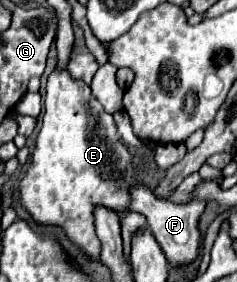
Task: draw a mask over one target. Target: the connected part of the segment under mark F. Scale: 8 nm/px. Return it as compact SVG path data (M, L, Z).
M134 181L130 187L130 209L132 211L140 211L146 215L148 219L148 229L154 233L156 241L160 243L166 259L170 261L170 265L188 265L190 261L196 259L198 255L198 247L200 247L200 233L198 233L198 217L204 211L206 201L190 201L184 205L166 201L166 199L158 199L156 195L152 195L152 191L140 183Z

